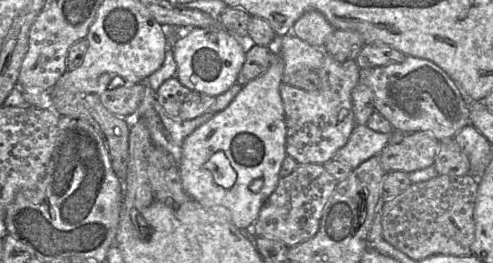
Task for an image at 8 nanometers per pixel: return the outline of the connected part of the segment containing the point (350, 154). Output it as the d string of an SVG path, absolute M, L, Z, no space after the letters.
M367 124L356 125L347 143L336 152L333 159L356 169L369 158L379 154L390 140L391 133L376 132Z

